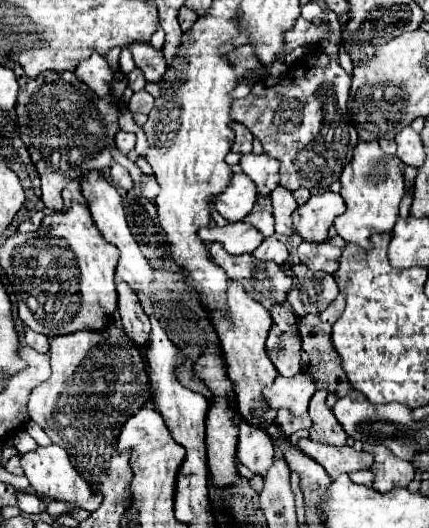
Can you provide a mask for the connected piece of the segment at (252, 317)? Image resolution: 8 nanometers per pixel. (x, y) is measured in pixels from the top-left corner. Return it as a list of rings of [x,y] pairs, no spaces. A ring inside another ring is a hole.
[[[229,279],[227,281],[227,293],[225,293],[225,309],[213,309],[211,311],[211,321],[215,331],[219,333],[221,347],[223,347],[223,357],[227,363],[227,373],[235,389],[237,397],[237,409],[243,417],[243,421],[251,423],[253,427],[265,429],[275,421],[275,413],[267,407],[265,399],[261,397],[263,389],[273,383],[277,377],[275,365],[271,365],[267,353],[265,353],[265,339],[267,331],[271,327],[271,315],[269,311],[257,303],[253,297],[247,295],[247,291],[241,287],[239,281]]]

